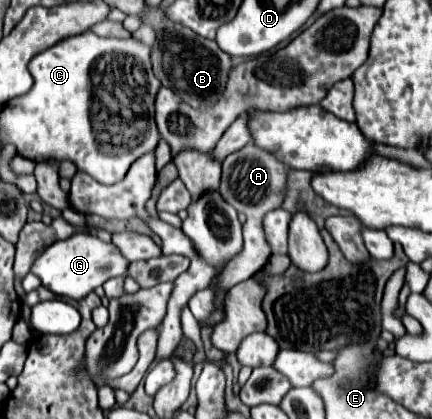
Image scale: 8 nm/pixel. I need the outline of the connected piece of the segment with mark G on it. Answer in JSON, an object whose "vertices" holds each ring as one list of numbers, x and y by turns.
{"vertices":[[74,233,72,237,68,237,68,239,64,239,64,241,52,243,52,245,32,263,30,273,34,273,34,275,42,281,42,287,50,289,52,293,56,293,56,295,66,295,66,297,72,297,72,299,82,299,82,297,86,297,90,291,94,291,96,287,100,287,102,283,106,283,108,279,118,277,118,275,124,275,126,267,128,267,128,261,116,251,116,247,114,247,112,243,104,243,104,241,100,241,96,235,90,235,90,233]]}

